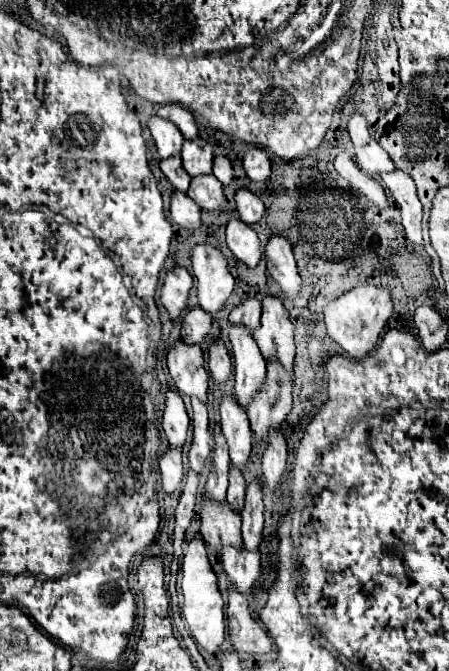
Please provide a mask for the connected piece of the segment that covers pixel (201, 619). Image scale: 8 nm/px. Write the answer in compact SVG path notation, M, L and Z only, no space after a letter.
M195 538L181 564L181 592L183 592L183 616L193 640L209 654L217 654L225 640L225 604L217 588L217 576L207 560L207 550L201 538Z

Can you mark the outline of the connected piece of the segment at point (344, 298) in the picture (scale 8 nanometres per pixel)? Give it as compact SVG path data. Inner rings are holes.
M359 284L351 290L343 292L333 302L329 302L323 312L325 312L325 324L327 324L329 336L351 358L363 358L377 346L379 334L393 314L391 292L389 292L389 288L381 288L381 286L373 286L373 284Z

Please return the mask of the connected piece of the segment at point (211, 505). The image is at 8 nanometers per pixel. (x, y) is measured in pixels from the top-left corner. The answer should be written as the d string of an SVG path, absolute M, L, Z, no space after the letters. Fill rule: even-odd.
M203 502L201 508L201 534L205 542L221 554L223 546L243 546L241 540L241 516L231 506L215 506L215 502Z

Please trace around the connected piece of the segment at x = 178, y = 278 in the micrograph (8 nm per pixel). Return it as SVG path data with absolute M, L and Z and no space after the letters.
M173 266L165 274L165 282L161 288L161 304L169 312L171 318L177 318L187 308L187 296L193 286L191 274L183 266Z

